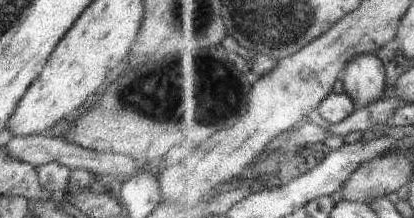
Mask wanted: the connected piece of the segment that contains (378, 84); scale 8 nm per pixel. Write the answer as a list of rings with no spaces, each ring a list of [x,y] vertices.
[[[362,53],[348,66],[343,82],[348,94],[357,103],[367,106],[383,98],[387,72],[377,54]]]

